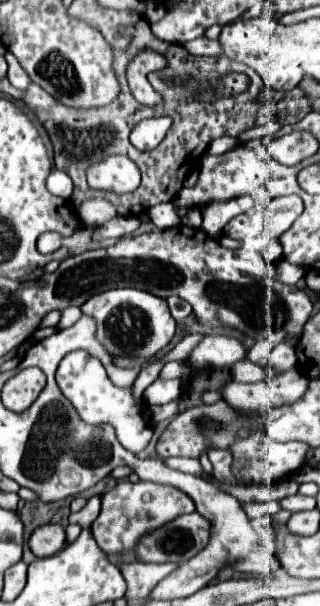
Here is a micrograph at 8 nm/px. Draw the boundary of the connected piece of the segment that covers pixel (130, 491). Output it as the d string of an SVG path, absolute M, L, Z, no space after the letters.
M125 480L117 484L111 492L105 492L101 496L101 514L91 524L91 532L101 550L129 552L137 548L139 540L147 536L147 532L153 532L153 528L161 528L169 520L175 520L181 514L191 514L193 510L195 510L193 500L179 488L149 482L149 480L139 480L135 484Z

